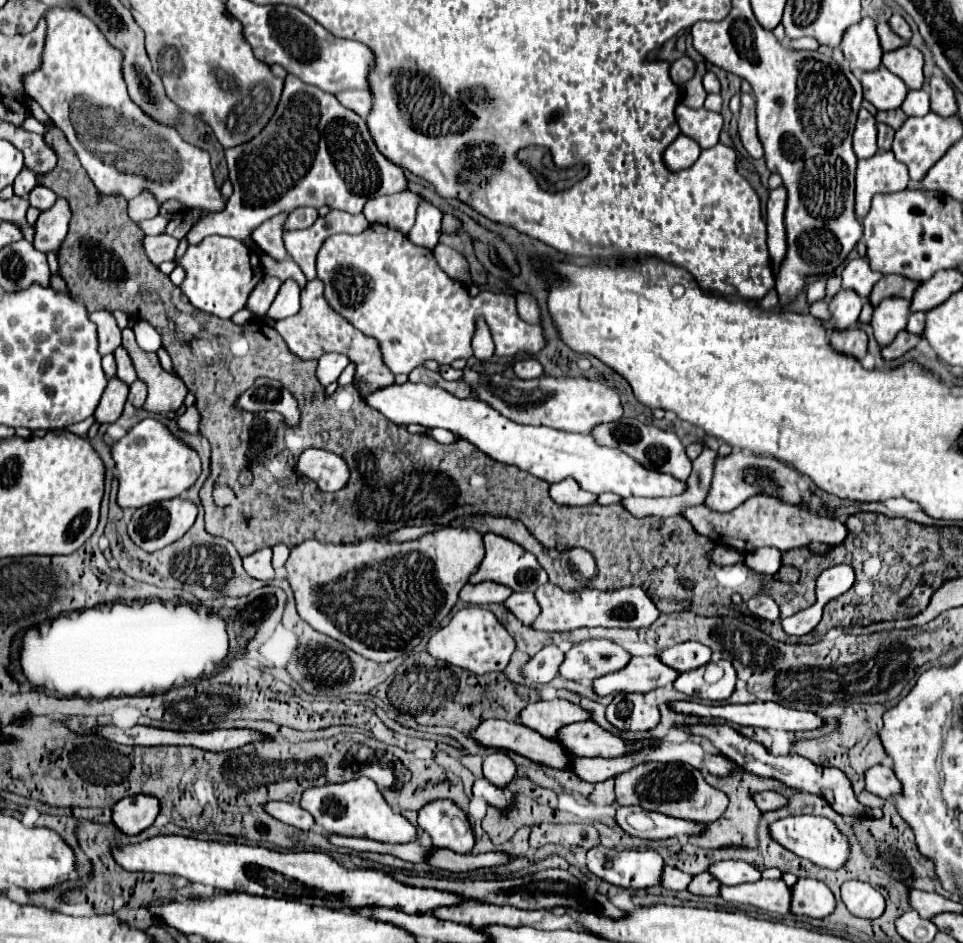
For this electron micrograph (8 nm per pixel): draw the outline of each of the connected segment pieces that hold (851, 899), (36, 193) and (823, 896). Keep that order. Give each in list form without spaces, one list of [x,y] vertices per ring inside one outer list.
[[[850,880],[842,884],[842,902],[850,910],[850,914],[866,920],[874,920],[884,912],[882,894],[866,882]]]
[[[36,186],[36,188],[30,192],[30,206],[38,208],[40,212],[44,212],[44,210],[48,210],[48,208],[54,206],[56,198],[58,198],[58,196],[56,196],[52,190],[48,190],[48,188],[44,188],[44,186]]]
[[[798,878],[792,890],[792,914],[804,914],[810,918],[824,918],[834,912],[836,900],[830,888],[814,878]]]

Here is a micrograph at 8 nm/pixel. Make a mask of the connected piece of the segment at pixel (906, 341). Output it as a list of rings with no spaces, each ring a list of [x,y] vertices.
[[[904,330],[904,332],[900,332],[900,334],[896,336],[896,340],[894,340],[890,346],[884,346],[884,348],[882,348],[882,358],[884,358],[884,360],[896,360],[896,358],[904,356],[908,350],[912,350],[918,342],[920,342],[920,336],[908,334],[908,332]]]

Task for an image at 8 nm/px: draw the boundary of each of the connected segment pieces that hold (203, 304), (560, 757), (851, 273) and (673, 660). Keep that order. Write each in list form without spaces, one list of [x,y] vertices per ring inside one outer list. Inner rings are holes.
[[[210,236],[202,246],[204,250],[196,252],[196,262],[180,262],[180,266],[186,270],[186,278],[180,288],[198,310],[218,318],[232,318],[246,306],[252,288],[264,276],[260,258],[236,238]]]
[[[484,720],[480,726],[476,726],[476,730],[472,730],[472,738],[484,748],[516,752],[536,764],[550,768],[564,770],[572,760],[572,756],[568,756],[558,742],[542,738],[518,722]]]
[[[864,258],[850,260],[846,264],[846,268],[842,270],[842,288],[856,290],[856,294],[860,294],[862,298],[866,298],[866,296],[870,296],[872,286],[880,278],[882,278],[882,274],[870,270],[870,266],[868,266],[868,262]]]
[[[684,642],[676,644],[672,648],[666,648],[658,654],[666,666],[672,666],[676,672],[686,672],[692,668],[700,668],[710,662],[710,650],[708,646],[700,642]]]

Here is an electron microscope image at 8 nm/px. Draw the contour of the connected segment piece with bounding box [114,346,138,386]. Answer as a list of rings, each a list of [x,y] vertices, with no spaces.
[[[120,346],[120,348],[116,348],[116,352],[114,352],[114,358],[116,358],[116,378],[120,378],[124,384],[132,384],[138,376],[136,376],[136,372],[134,372],[134,366],[132,366],[132,362],[130,362],[130,356],[128,356],[128,352]]]

